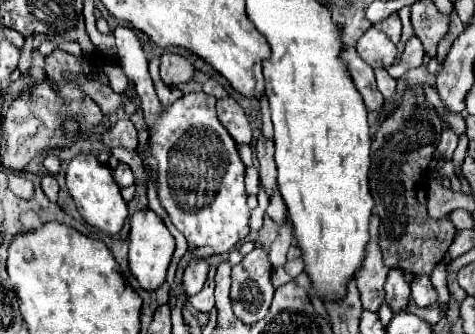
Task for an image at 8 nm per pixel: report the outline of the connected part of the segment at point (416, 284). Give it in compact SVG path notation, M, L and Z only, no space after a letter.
M420 275L420 277L414 277L412 283L412 299L418 307L428 307L436 301L436 291L430 283L430 277L428 275Z

